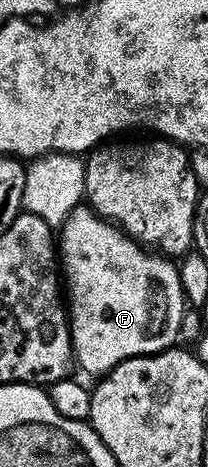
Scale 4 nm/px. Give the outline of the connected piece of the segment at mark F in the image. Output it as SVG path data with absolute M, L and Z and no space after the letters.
M89 205L74 207L69 217L63 222L57 235L57 255L61 260L61 275L65 280L65 295L69 300L69 322L71 324L71 349L75 352L78 370L88 371L94 377L102 377L113 370L117 364L138 355L155 355L159 351L166 351L168 347L176 346L179 330L183 327L183 307L185 298L182 289L178 266L168 256L162 253L152 253L143 244L135 242L131 236L120 231L114 223L100 219L99 214Z

